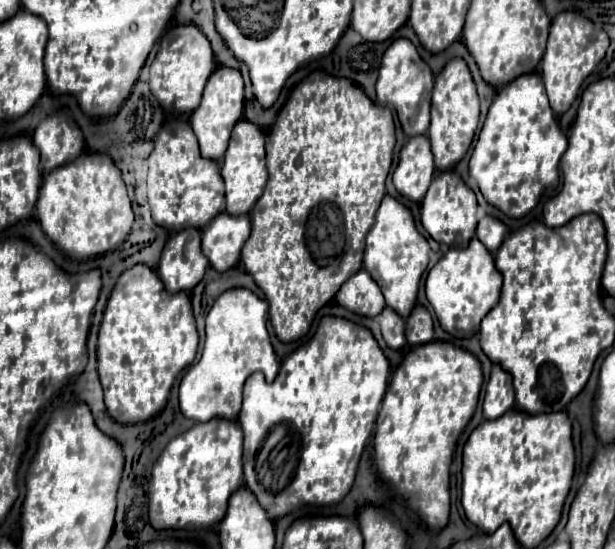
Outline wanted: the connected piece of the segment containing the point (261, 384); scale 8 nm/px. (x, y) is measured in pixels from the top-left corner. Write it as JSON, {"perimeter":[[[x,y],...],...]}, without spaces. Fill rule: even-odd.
{"perimeter":[[[324,317],[314,337],[284,359],[274,383],[266,383],[262,373],[252,373],[246,379],[244,403],[238,415],[238,423],[244,431],[244,483],[246,489],[250,489],[258,497],[258,503],[266,509],[272,521],[288,515],[300,505],[322,507],[340,503],[344,499],[344,495],[350,491],[354,483],[358,461],[372,435],[374,421],[388,387],[388,377],[390,377],[388,359],[384,357],[382,349],[378,347],[376,339],[366,327],[360,327],[340,317]],[[278,425],[284,425],[286,429],[282,443],[284,449],[278,451],[278,457],[274,459],[268,457],[268,463],[262,465],[258,463],[260,449],[266,437]]]}

